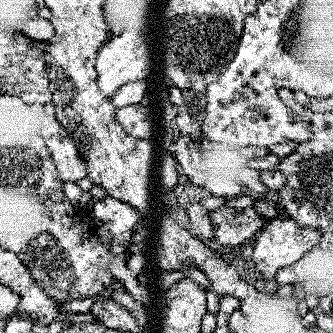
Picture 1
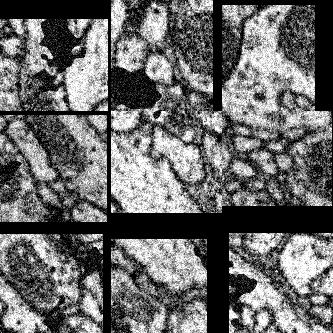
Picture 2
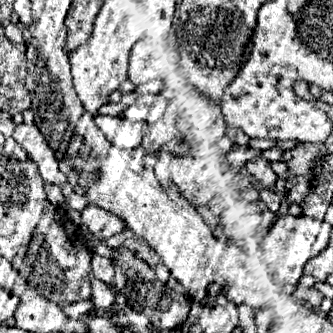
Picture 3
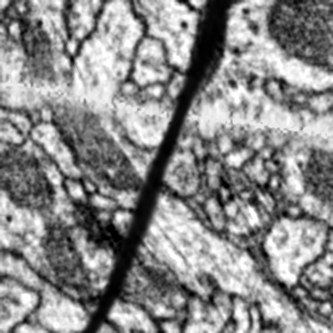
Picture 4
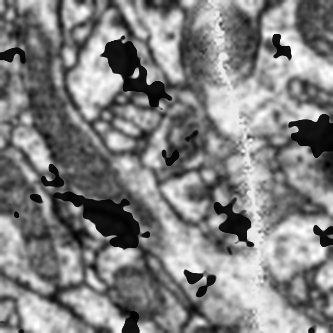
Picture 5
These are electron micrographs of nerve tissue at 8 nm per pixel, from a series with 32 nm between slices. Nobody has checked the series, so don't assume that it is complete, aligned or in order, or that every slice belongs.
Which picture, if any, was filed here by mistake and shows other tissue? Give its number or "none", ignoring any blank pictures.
none

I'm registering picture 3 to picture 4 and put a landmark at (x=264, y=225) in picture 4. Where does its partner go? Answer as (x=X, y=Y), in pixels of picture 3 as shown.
(x=265, y=224)

